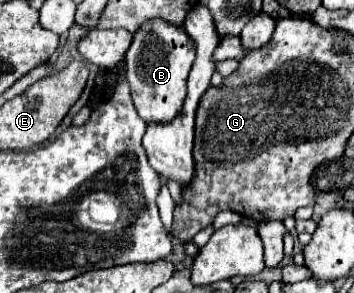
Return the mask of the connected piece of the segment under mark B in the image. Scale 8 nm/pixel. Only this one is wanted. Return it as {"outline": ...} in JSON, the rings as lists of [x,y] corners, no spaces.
{"outline":[[[154,20],[142,26],[126,52],[126,70],[132,90],[132,100],[140,118],[150,122],[172,122],[174,114],[182,110],[186,98],[186,78],[194,64],[194,42],[184,28],[172,26],[164,20]]]}

